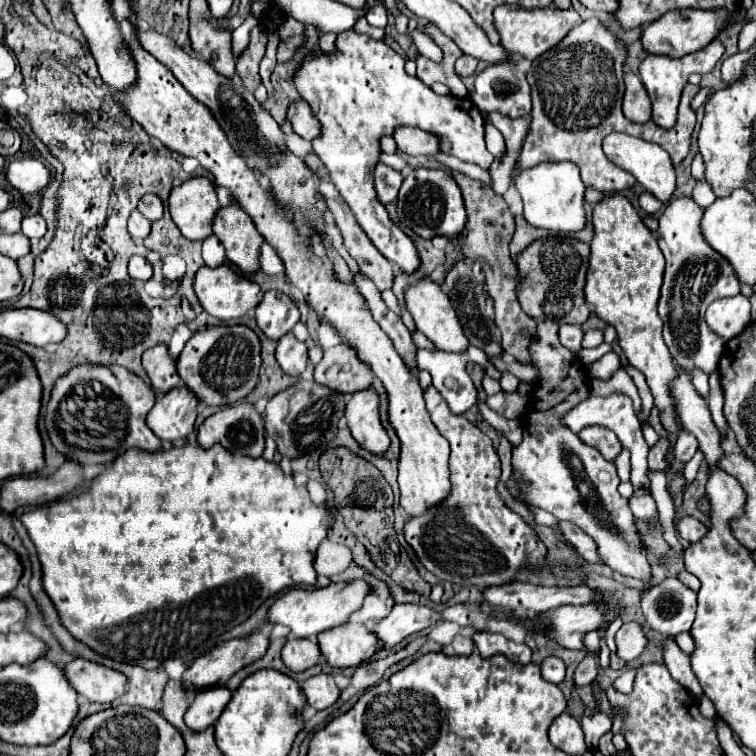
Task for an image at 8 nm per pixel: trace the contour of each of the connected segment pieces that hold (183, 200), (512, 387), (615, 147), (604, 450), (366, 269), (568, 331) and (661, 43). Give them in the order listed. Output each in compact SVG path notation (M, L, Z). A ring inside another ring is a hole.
M191 178L171 190L169 212L187 240L205 240L213 234L213 218L219 210L217 194L207 178Z
M505 371L502 373L500 386L503 391L513 392L517 390L519 383L520 383L520 380L510 372ZM502 380L503 380L503 383L502 383Z
M611 132L603 140L603 152L607 154L607 158L613 164L631 172L647 192L657 196L663 204L669 202L669 198L675 190L675 166L671 164L669 154L659 144L653 144L653 142L647 142L647 140L641 140L641 138L633 138L633 136L627 136L627 134Z
M592 425L589 426L589 428L583 428L583 430L579 432L579 438L581 438L585 444L595 446L595 448L603 454L603 458L609 460L609 462L615 462L615 458L617 458L619 452L623 450L623 446L619 444L619 438L617 438L611 430L603 428L603 426Z
M317 178L317 190L323 194L323 200L325 200L329 212L333 214L337 228L341 230L343 244L345 244L347 252L351 254L351 258L355 258L355 262L359 264L359 270L367 278L371 278L379 290L391 288L393 278L395 278L395 270L393 270L391 262L371 244L371 240L361 230L361 226L357 224L353 214L347 212L345 204L341 202L339 192L331 184L331 180Z
M561 326L559 328L559 340L571 352L579 352L581 340L583 340L583 330L579 326Z
M687 8L687 12L667 12L667 16L651 22L643 30L643 46L649 54L667 54L671 58L681 58L695 50L705 48L719 32L729 28L735 22L743 22L745 8L735 8L735 12L703 12L695 8Z

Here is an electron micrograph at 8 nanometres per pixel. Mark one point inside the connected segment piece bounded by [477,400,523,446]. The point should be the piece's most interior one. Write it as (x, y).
(511, 429)

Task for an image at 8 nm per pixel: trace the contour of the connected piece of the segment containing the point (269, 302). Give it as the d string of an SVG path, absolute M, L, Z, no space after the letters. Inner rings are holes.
M269 290L263 294L263 300L257 306L255 316L259 330L271 340L283 338L299 322L297 304L279 290Z

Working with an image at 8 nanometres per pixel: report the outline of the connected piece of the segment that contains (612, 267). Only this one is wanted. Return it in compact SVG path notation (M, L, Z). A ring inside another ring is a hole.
M613 194L597 202L593 208L591 222L593 240L589 244L591 254L585 284L585 300L593 306L595 314L603 322L611 324L617 330L619 346L625 352L629 364L643 372L647 378L647 384L655 398L655 406L661 412L663 426L669 432L677 432L681 430L681 426L675 418L673 398L669 392L671 380L675 378L675 364L663 342L663 320L657 314L665 258L657 246L653 232L641 222L637 210L621 194Z

